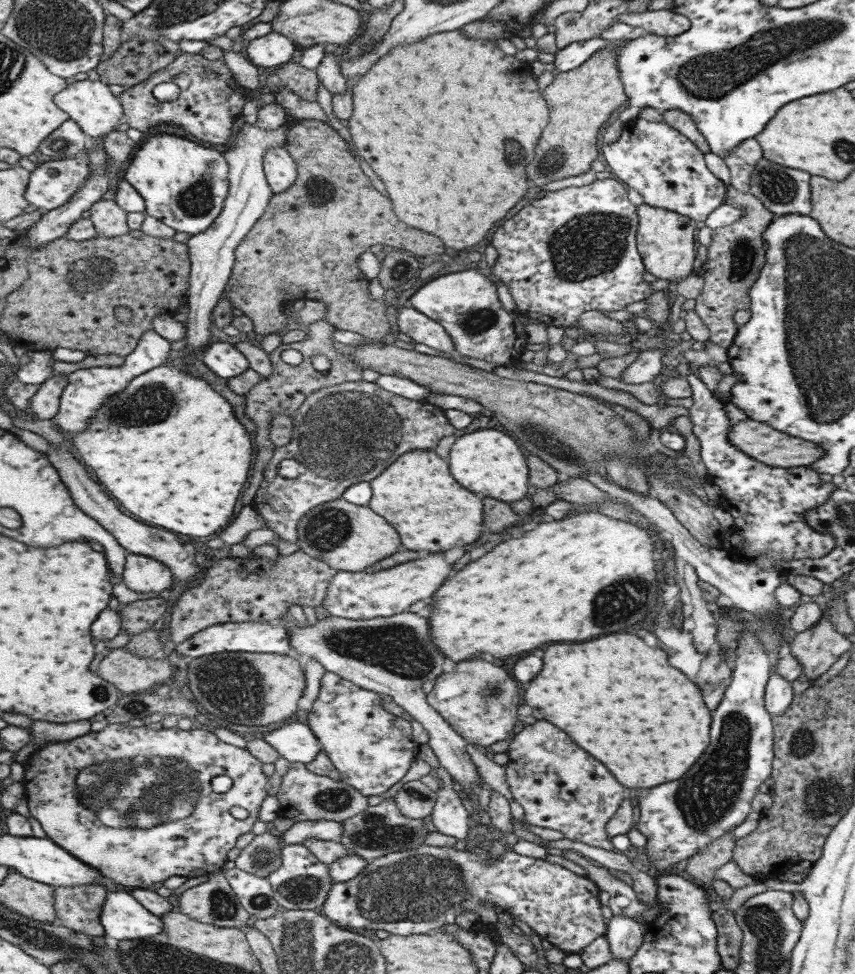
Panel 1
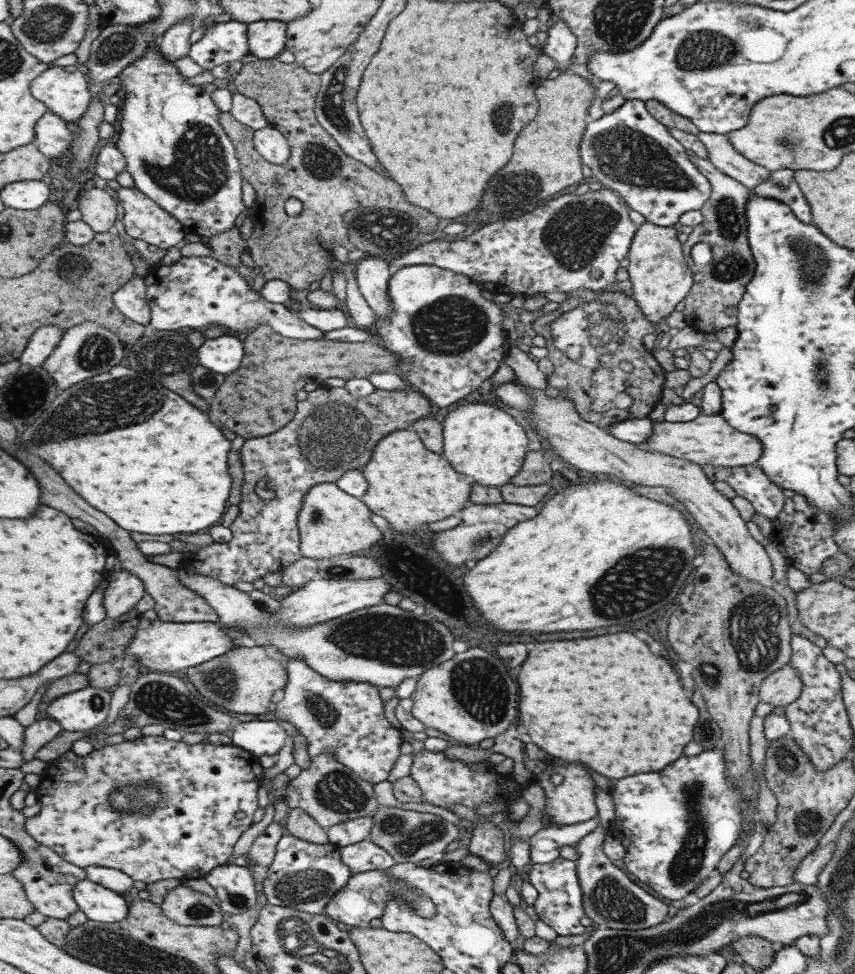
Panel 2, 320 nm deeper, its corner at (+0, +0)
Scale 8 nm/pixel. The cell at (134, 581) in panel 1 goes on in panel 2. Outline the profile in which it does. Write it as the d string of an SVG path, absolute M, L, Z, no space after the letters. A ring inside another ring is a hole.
M121 568L109 574L107 587L102 592L106 618L117 618L129 612L145 594L142 580Z

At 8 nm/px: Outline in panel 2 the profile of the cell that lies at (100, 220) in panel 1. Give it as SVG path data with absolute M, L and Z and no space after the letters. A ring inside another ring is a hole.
M97 187L84 188L77 198L82 220L92 227L97 235L113 228L117 218L117 206L107 192Z

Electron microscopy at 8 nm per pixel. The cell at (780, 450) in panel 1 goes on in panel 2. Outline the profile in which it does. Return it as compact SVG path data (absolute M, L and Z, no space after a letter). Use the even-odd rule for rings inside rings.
M699 414L687 422L654 421L651 434L638 446L641 450L660 452L699 466L711 464L715 468L753 465L761 456L760 441L750 434L737 432L721 418L721 415Z

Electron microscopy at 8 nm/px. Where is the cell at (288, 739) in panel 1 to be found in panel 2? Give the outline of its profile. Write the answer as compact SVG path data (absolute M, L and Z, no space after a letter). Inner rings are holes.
M253 720L253 722L241 722L241 724L234 722L227 734L231 738L230 745L242 748L257 758L263 755L277 755L279 748L288 742L285 732L276 722L265 720Z

